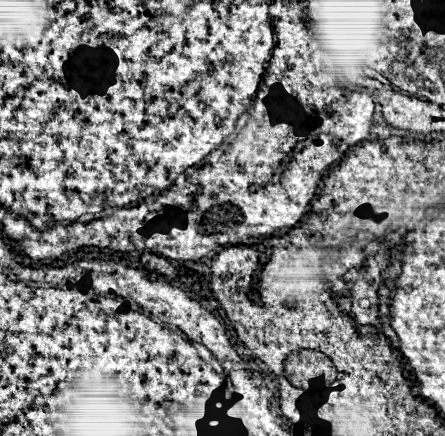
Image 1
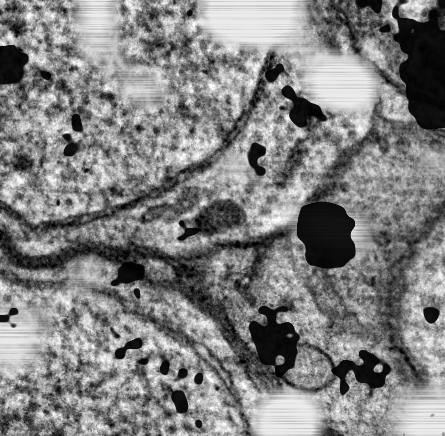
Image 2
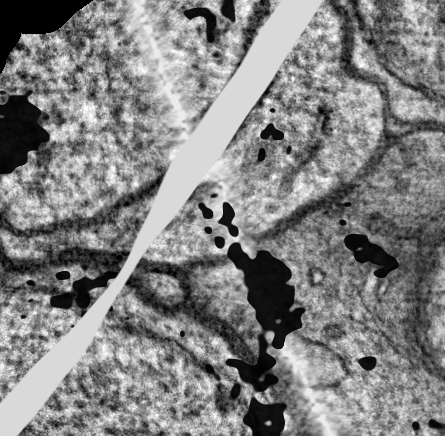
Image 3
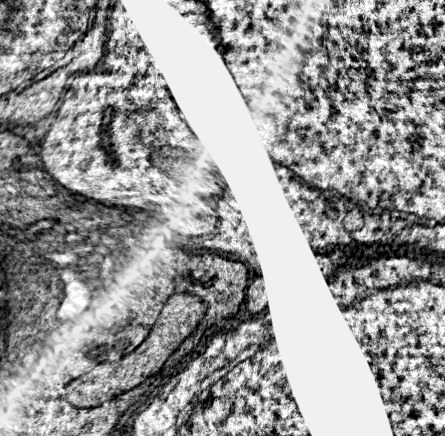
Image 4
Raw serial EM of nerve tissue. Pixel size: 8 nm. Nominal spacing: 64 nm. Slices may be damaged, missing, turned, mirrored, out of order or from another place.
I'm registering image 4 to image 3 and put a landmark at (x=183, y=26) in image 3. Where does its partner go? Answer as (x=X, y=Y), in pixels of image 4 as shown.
(x=277, y=30)

